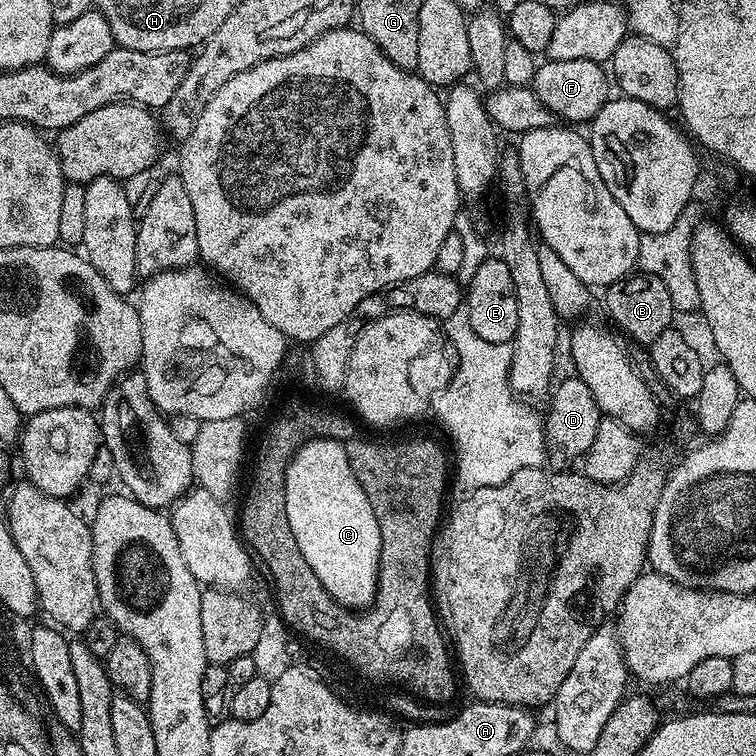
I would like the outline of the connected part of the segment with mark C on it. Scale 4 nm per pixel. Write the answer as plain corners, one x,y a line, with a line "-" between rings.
331,438
312,439
304,443
303,446
290,456
288,461
288,470
283,471
282,487
286,494
286,518
290,518
290,530
294,530
294,542
298,542
298,547
302,550
302,558
306,558
307,564
310,565
310,570
314,570
318,574
318,579
325,586
326,590
331,594
339,604
345,608
353,610
364,610
371,605
376,596
376,583
378,582
379,574
379,554
380,554
380,538
378,530
378,518
374,518
374,510
370,506
370,498
366,498
366,494
362,490
362,486
358,486
358,478
356,471
350,466
348,461
348,449
342,443
339,444

